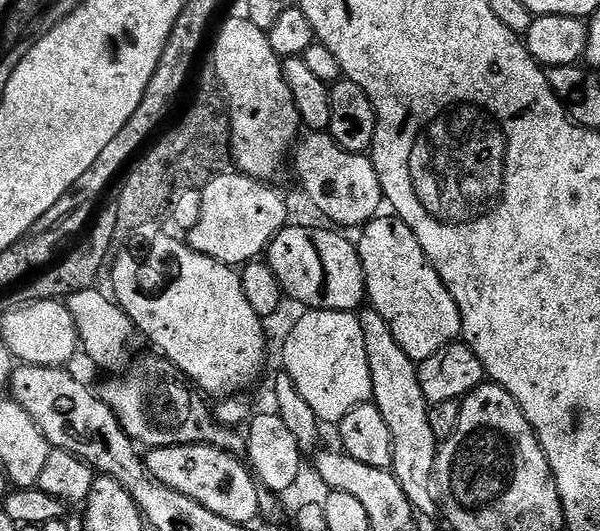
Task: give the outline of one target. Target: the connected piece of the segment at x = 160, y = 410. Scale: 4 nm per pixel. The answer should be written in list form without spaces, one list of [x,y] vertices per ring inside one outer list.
[[[151,354],[145,357],[144,367],[129,366],[123,373],[105,378],[108,380],[98,387],[100,399],[110,405],[133,443],[145,443],[148,449],[204,443],[208,447],[217,447],[227,455],[243,456],[246,451],[245,436],[235,427],[220,426],[210,407],[204,404],[205,396],[185,382],[169,359]]]

